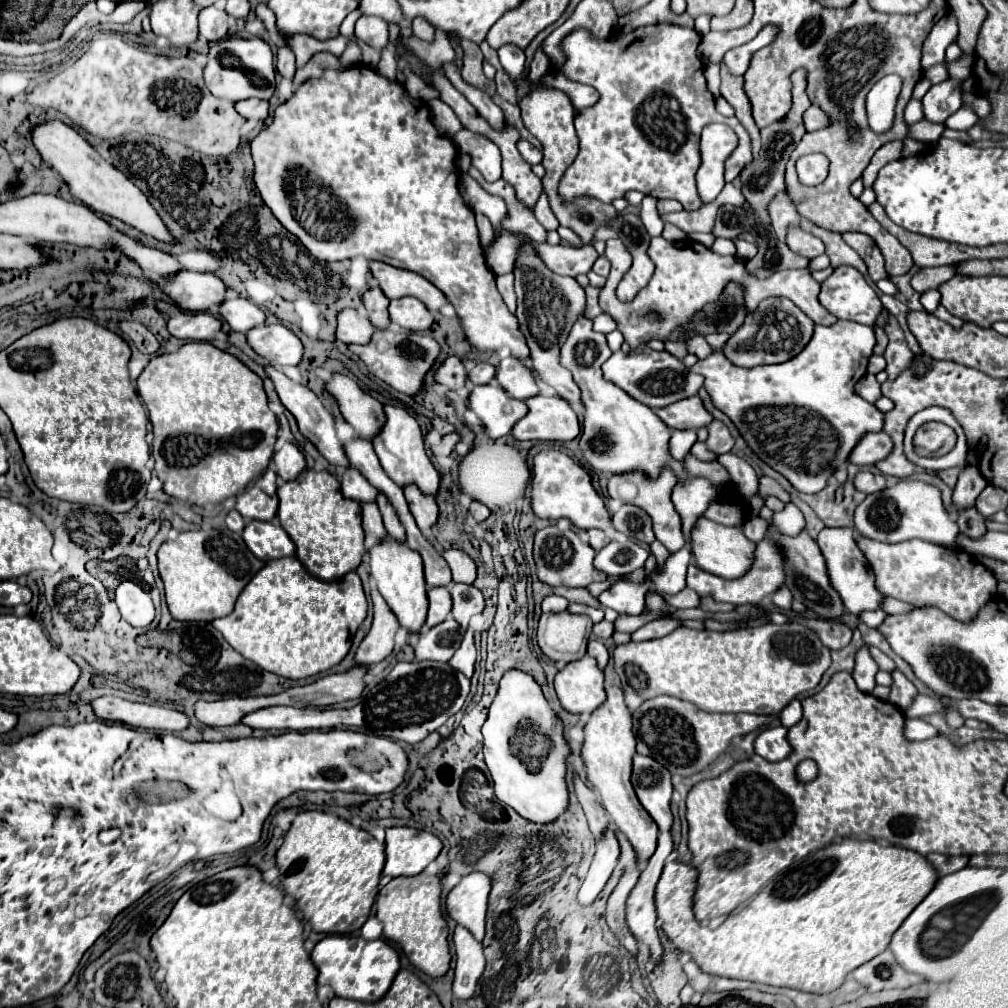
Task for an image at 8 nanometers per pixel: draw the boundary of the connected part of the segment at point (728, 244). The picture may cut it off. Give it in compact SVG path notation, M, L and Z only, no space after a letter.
M716 238L714 244L712 244L712 250L718 252L718 254L734 256L736 254L736 244L734 244L734 240L728 240L728 238Z

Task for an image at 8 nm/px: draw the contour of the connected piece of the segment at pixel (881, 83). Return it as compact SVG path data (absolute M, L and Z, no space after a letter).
M888 74L882 80L878 80L866 98L866 110L868 110L868 122L870 128L876 134L888 132L894 122L894 108L896 98L900 94L902 80L896 74Z

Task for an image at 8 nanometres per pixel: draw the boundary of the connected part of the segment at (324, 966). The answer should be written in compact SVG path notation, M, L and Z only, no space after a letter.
M326 936L314 946L310 960L318 970L318 984L330 984L336 996L362 1002L380 1000L400 970L396 950L382 938L364 940L362 936Z

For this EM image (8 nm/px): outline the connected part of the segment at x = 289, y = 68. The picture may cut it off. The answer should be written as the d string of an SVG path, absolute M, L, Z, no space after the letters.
M280 44L278 46L278 54L276 54L276 68L278 72L284 76L284 78L292 78L294 72L296 72L296 60L294 60L294 54L288 46Z

